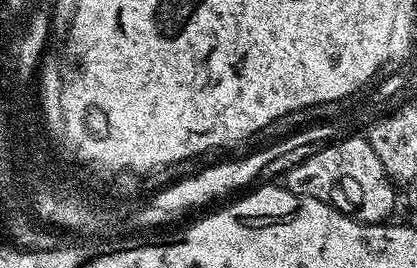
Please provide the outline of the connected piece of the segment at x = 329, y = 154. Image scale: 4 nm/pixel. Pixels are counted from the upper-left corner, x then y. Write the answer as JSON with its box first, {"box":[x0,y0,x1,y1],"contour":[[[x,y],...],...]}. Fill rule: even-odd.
{"box":[282,135,397,223],"contour":[[[349,135],[347,139],[329,142],[308,159],[285,172],[282,183],[296,195],[314,197],[363,223],[382,223],[391,220],[392,210],[396,207],[397,188],[382,169],[378,153],[374,153],[367,138],[360,135]]]}

